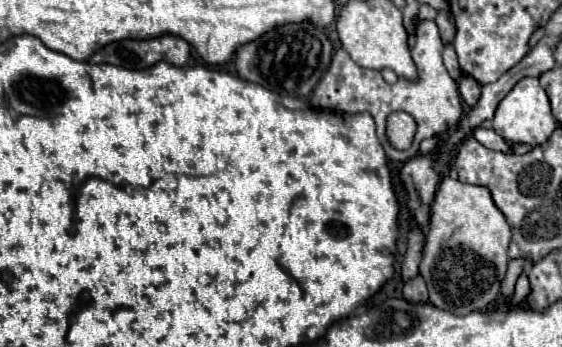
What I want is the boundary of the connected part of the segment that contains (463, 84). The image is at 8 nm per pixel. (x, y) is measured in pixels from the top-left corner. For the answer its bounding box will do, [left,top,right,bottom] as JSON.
[458,76,482,108]

